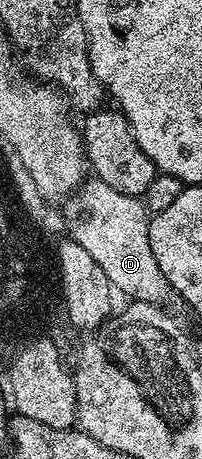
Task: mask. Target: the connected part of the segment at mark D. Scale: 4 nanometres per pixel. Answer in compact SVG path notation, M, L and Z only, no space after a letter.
M92 178L85 181L69 199L65 201L62 208L63 216L66 219L67 233L71 241L79 244L86 252L97 261L98 266L106 273L113 289L116 289L128 296L131 301L146 302L152 305L164 306L171 297L175 297L175 290L172 289L166 276L154 257L150 247L149 224L151 222L150 212L140 198L126 196L110 188L101 182L100 179Z

